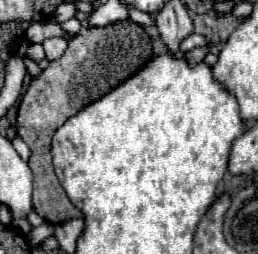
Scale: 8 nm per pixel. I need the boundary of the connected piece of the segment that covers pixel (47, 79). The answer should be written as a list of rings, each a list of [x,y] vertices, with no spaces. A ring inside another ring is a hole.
[[[125,19],[105,27],[81,27],[81,31],[69,39],[65,53],[51,61],[49,67],[31,81],[27,87],[19,111],[17,111],[17,135],[29,145],[31,157],[29,167],[35,175],[35,213],[43,217],[47,223],[57,225],[69,219],[83,217],[83,213],[69,201],[59,179],[55,177],[51,163],[51,137],[53,133],[73,115],[77,115],[83,107],[97,101],[127,77],[137,73],[145,65],[145,45],[147,59],[153,57],[153,47],[149,35],[141,25]]]

